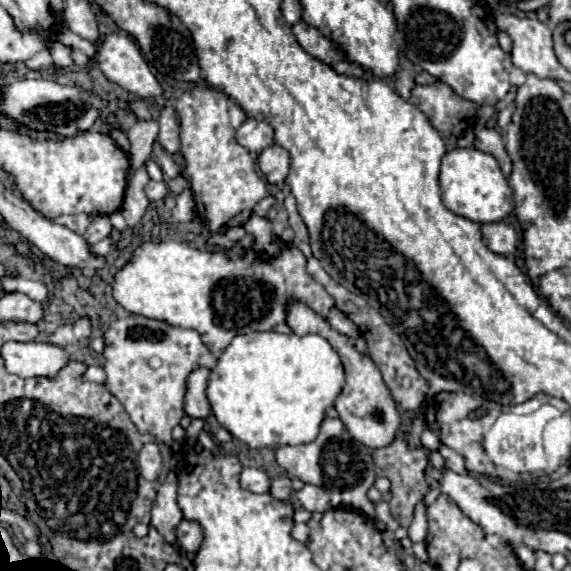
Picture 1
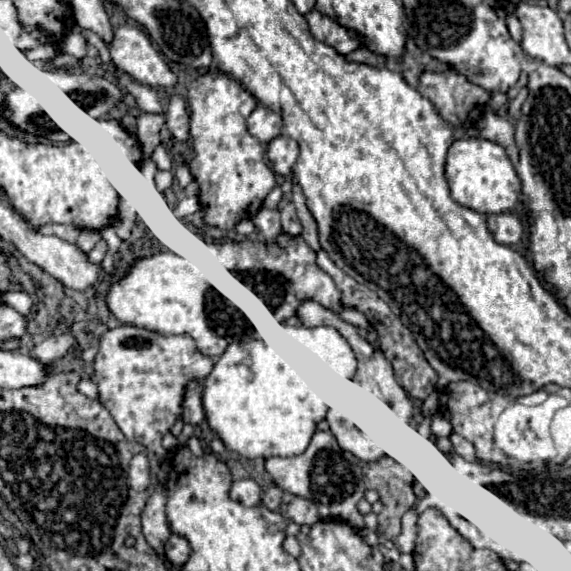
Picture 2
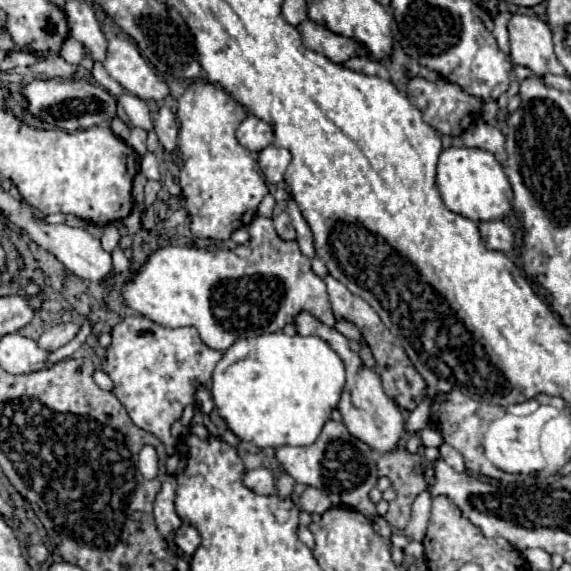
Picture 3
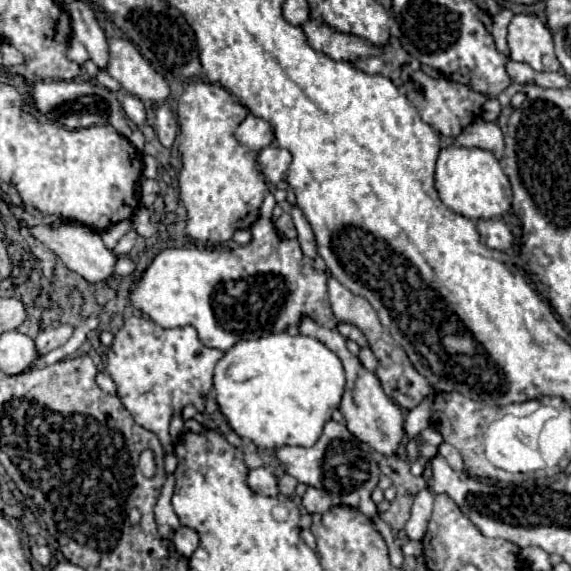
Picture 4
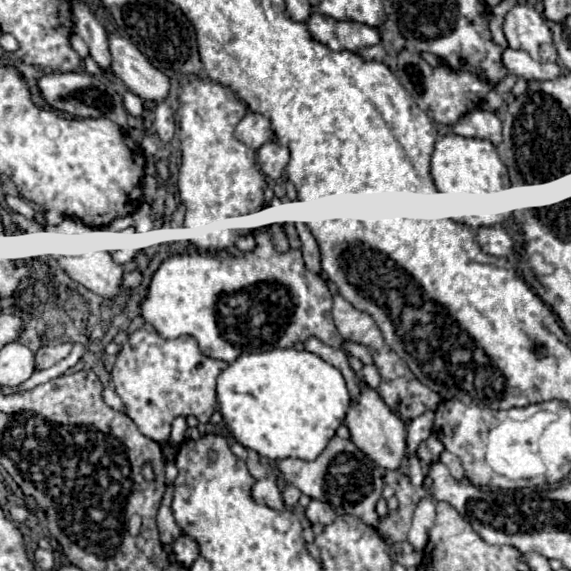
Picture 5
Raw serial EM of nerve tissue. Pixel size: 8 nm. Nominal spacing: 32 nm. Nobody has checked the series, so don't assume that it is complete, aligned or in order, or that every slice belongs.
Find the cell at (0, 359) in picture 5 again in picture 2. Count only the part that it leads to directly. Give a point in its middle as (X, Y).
(9, 370)

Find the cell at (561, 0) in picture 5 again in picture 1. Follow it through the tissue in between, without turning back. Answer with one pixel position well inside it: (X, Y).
(564, 7)

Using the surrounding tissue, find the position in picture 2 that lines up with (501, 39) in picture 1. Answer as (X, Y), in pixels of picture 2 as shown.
(512, 27)

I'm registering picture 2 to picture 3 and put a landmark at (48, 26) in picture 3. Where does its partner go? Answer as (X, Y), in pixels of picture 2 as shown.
(56, 18)

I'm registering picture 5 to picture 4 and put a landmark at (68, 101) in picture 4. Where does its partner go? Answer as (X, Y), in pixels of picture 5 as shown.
(66, 92)

